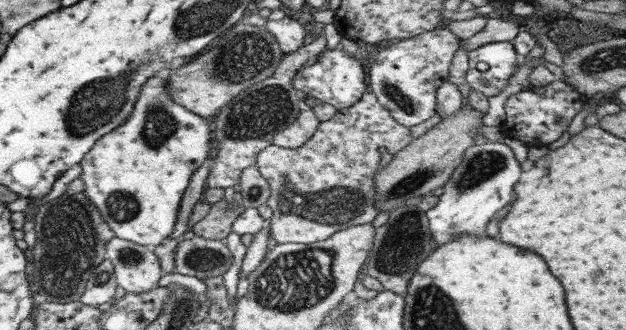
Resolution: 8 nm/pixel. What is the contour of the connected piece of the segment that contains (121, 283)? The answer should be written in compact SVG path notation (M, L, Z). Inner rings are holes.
M116 236L104 249L105 259L113 267L116 285L125 293L140 293L156 287L163 273L151 249Z

